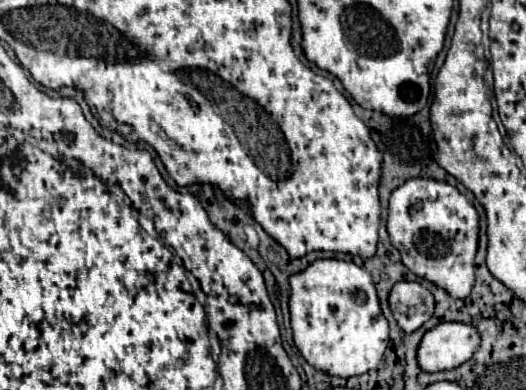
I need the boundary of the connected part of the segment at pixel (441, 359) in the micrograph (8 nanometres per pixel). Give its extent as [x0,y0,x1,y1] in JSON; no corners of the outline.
[418,323,480,371]

